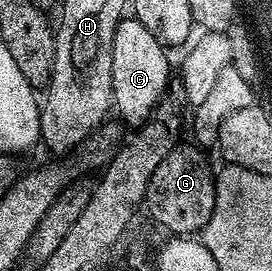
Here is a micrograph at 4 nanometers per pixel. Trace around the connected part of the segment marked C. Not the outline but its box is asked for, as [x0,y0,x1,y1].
[112,17,168,125]

